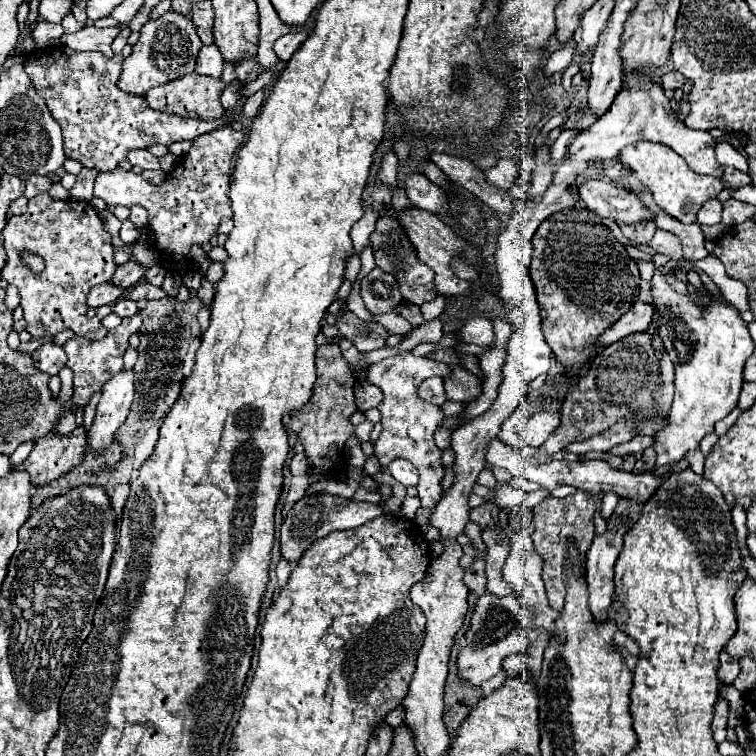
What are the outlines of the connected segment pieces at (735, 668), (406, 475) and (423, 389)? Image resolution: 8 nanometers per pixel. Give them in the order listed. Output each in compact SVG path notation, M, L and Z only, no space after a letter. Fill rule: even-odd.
M726 652L720 654L720 666L718 666L718 678L720 684L734 684L734 678L740 672L740 664L736 658L730 658Z
M396 458L394 462L390 462L390 464L388 464L388 470L390 470L390 474L392 474L400 484L404 484L404 486L416 486L416 482L418 482L418 472L416 472L416 468L414 468L410 462L402 460L402 458Z
M428 378L420 384L418 388L418 396L428 402L428 404L434 404L434 406L442 406L446 402L446 396L444 396L444 388L442 388L442 378Z

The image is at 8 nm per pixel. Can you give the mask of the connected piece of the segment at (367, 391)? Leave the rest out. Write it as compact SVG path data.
M362 380L360 386L362 386L362 390L354 390L354 392L356 392L358 410L364 410L364 412L366 412L366 410L370 410L370 408L374 408L374 406L380 406L380 402L382 402L382 398L384 398L382 390L380 390L378 386L366 382L366 380Z

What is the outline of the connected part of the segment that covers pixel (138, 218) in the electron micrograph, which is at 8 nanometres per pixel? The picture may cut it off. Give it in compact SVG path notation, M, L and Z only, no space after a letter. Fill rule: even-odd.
M130 206L130 210L132 210L130 220L134 222L136 228L142 228L142 226L148 224L148 212L146 212L146 208L142 208L142 206Z

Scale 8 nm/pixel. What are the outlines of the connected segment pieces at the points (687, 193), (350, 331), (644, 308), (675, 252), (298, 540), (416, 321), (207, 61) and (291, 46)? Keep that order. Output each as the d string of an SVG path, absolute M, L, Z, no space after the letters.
M634 142L626 148L622 148L620 152L620 160L632 168L632 174L630 176L630 184L632 186L646 186L652 196L654 196L654 202L670 216L674 216L676 220L680 222L696 222L696 214L698 210L702 208L702 204L708 200L708 198L714 198L718 196L718 192L722 192L722 180L716 178L716 176L700 176L696 172L692 172L688 166L686 166L686 160L676 154L674 150L670 150L670 146L666 144L656 144L656 142Z
M350 310L340 314L336 322L338 322L336 328L338 328L340 336L348 338L360 352L370 352L370 350L382 348L388 338L388 332L382 326L372 324L372 322L364 322L356 314L352 314Z
M638 300L618 322L614 322L614 326L610 326L608 330L604 330L604 334L598 336L598 340L596 340L598 348L614 344L614 342L618 342L620 338L624 338L632 332L648 330L652 316L654 316L654 308L650 304Z
M657 229L655 235L650 242L650 248L654 252L660 252L668 258L674 258L674 260L680 260L682 258L682 244L680 244L680 238L675 234Z
M308 494L300 498L288 512L280 528L280 548L282 554L288 562L298 562L298 558L304 554L304 550L318 538L334 532L334 530L348 530L356 528L368 520L374 520L382 514L380 504L370 504L370 502L354 502L348 498L332 496L332 494Z
M412 304L402 306L400 316L402 316L404 320L408 320L412 328L418 328L418 326L424 324L424 318L422 318L422 312L420 312L420 306L412 306Z
M214 44L200 48L200 54L196 58L196 72L198 74L212 76L212 78L220 78L222 64L224 64L224 58L222 58L220 50Z
M306 32L286 34L286 36L278 38L278 40L274 42L274 52L276 52L276 56L288 62L288 60L292 58L292 54L300 48L300 44L302 44L306 38L308 38L308 34L306 34Z

